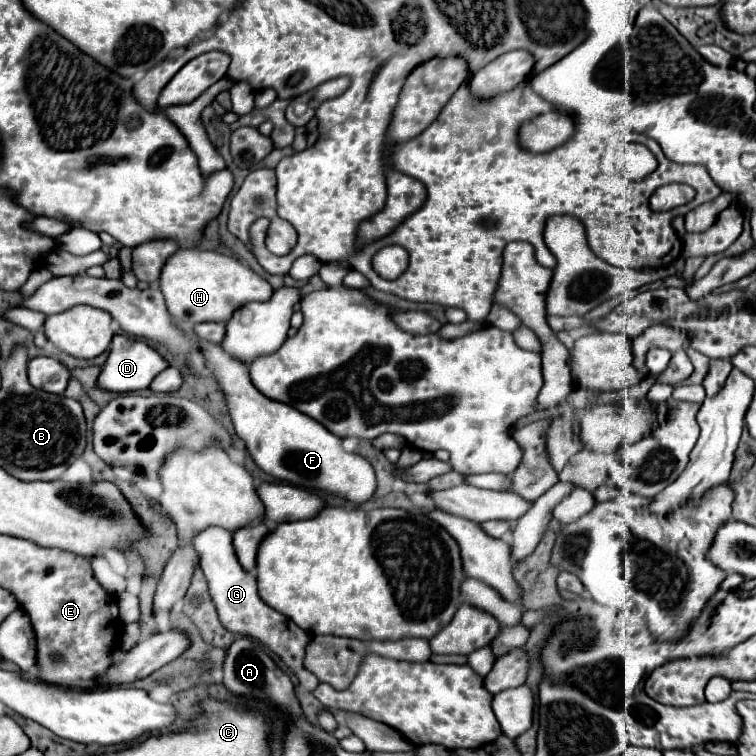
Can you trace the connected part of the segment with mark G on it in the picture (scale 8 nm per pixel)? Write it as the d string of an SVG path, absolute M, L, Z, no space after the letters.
M211 526L195 536L193 546L201 556L199 566L207 578L209 594L217 606L217 614L219 614L219 620L225 626L225 630L253 638L259 644L265 644L273 654L277 654L295 672L301 686L305 686L307 690L313 690L319 684L319 680L315 678L315 674L311 674L303 666L305 648L307 648L307 642L311 642L311 636L305 630L301 630L291 618L273 610L259 598L257 580L251 574L247 574L243 570L243 566L239 566L239 562L237 562L231 532Z

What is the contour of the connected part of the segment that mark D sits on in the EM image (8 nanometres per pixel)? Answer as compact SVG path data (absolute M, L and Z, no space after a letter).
M115 334L111 342L111 350L109 350L109 356L107 356L107 362L103 364L101 368L101 374L97 378L97 386L101 390L107 390L107 392L117 392L117 394L123 394L123 392L135 392L135 390L143 390L151 384L151 380L167 368L167 362L151 348L147 346L145 342L141 340L133 340L129 336L123 336L123 334Z

